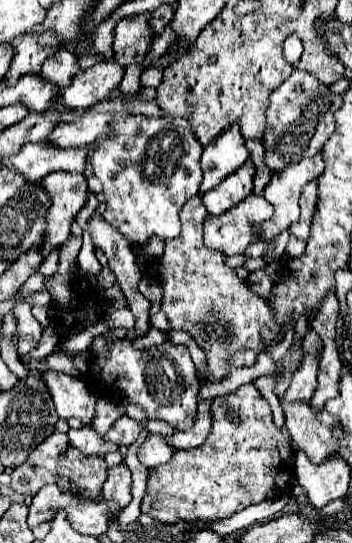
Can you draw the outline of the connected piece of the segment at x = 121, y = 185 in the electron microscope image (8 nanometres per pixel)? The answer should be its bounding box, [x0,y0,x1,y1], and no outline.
[91,118,203,246]

